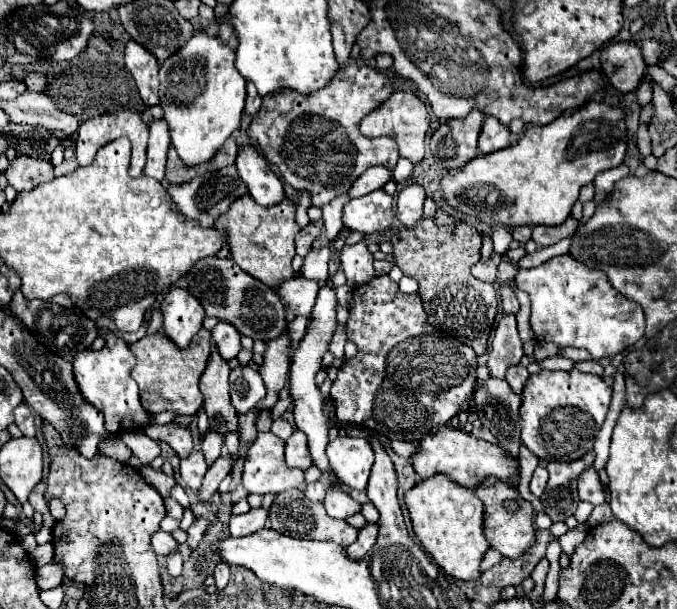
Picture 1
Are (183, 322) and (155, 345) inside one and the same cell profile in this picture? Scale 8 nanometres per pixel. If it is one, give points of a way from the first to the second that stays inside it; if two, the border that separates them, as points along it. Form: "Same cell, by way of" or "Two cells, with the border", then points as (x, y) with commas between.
Two cells, with the border (162, 332), (164, 332), (166, 338), (170, 339), (170, 342), (174, 343), (175, 347), (185, 349), (202, 328)

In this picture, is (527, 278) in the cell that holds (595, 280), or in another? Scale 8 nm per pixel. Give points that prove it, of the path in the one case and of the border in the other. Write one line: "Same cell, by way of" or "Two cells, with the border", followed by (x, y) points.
Same cell, by way of (584, 275)

